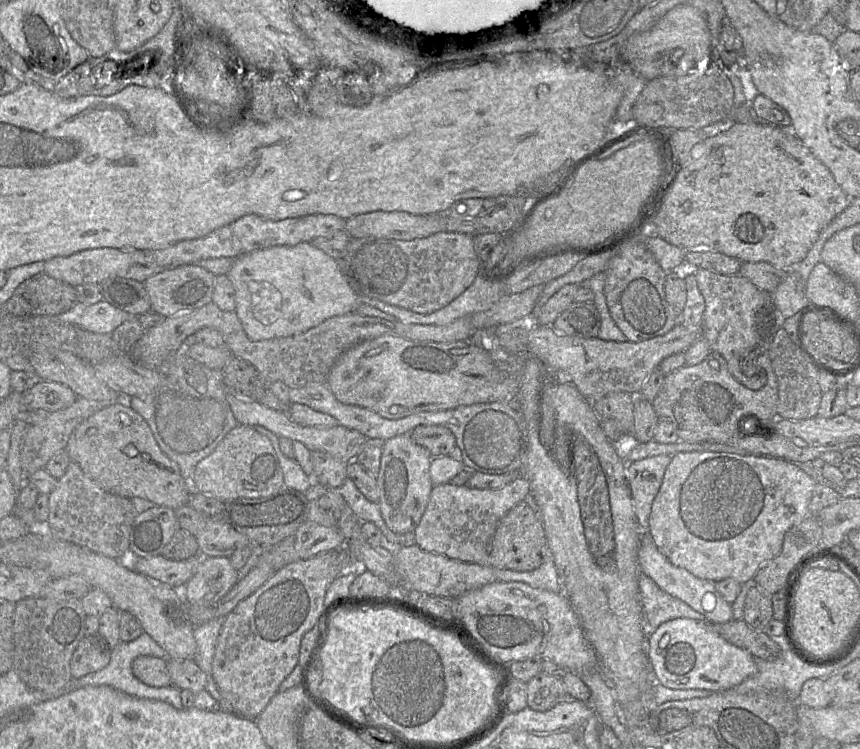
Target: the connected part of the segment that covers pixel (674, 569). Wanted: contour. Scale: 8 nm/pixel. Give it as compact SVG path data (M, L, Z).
M641 531L638 550L639 573L651 578L657 586L671 596L678 598L702 614L708 623L726 623L733 620L732 605L727 603L716 590L715 583L695 577L684 568L673 565L657 549L649 533Z

